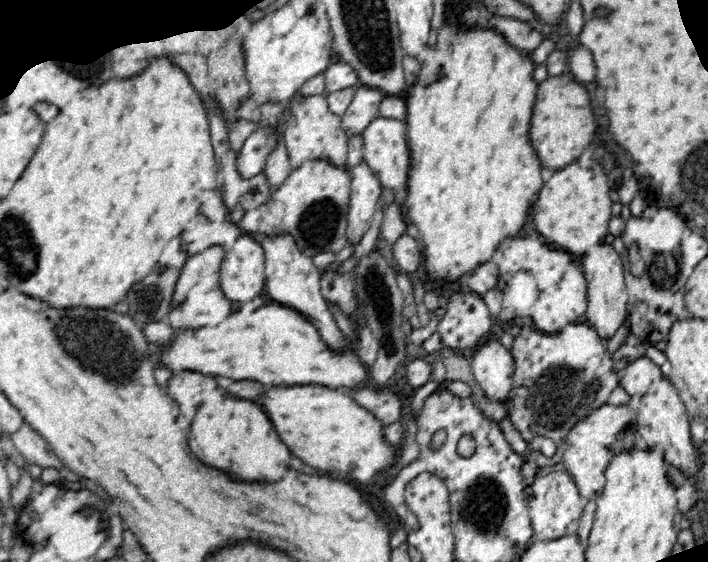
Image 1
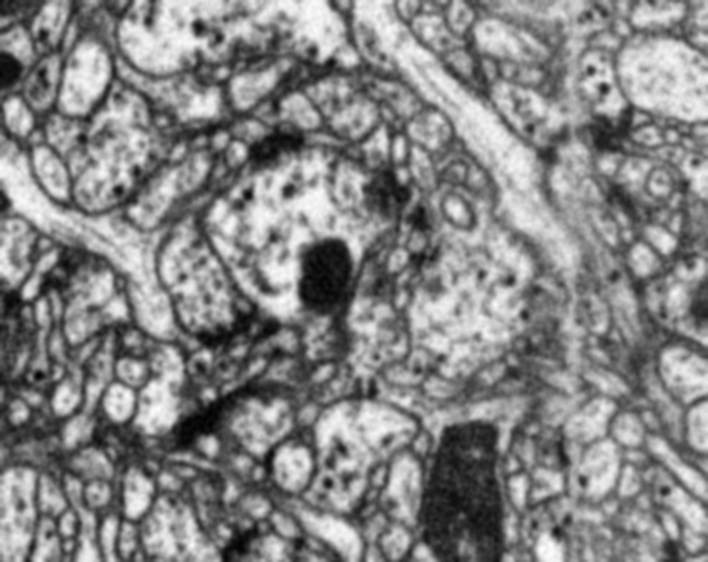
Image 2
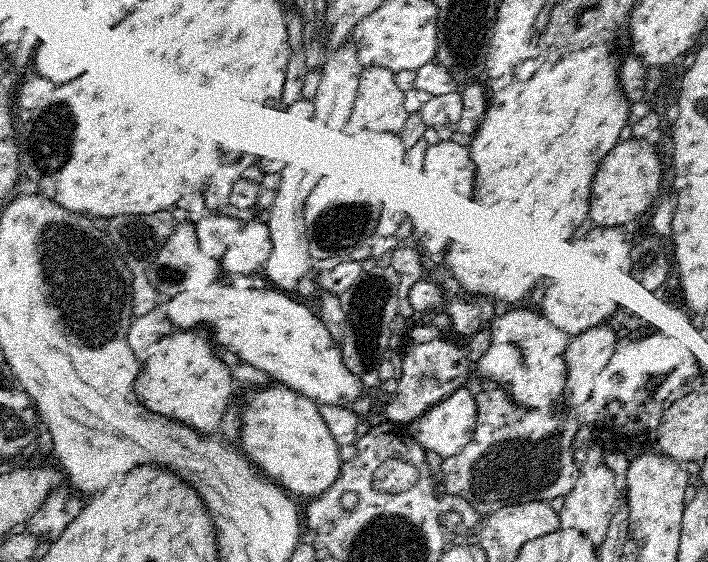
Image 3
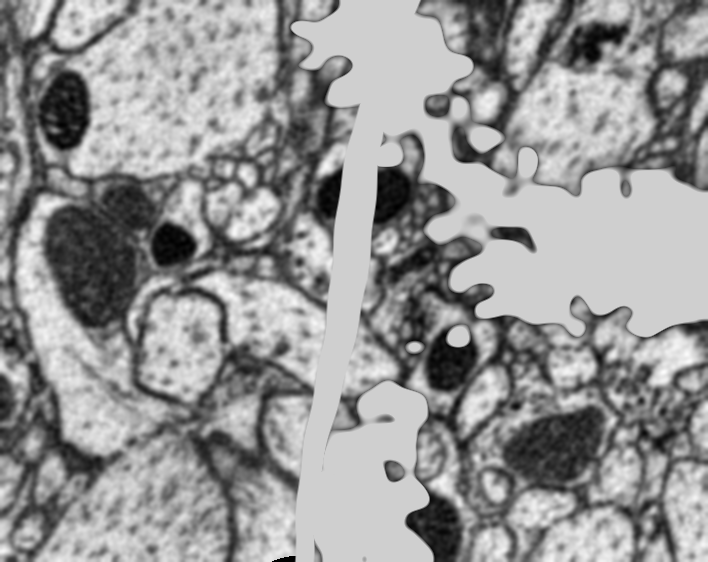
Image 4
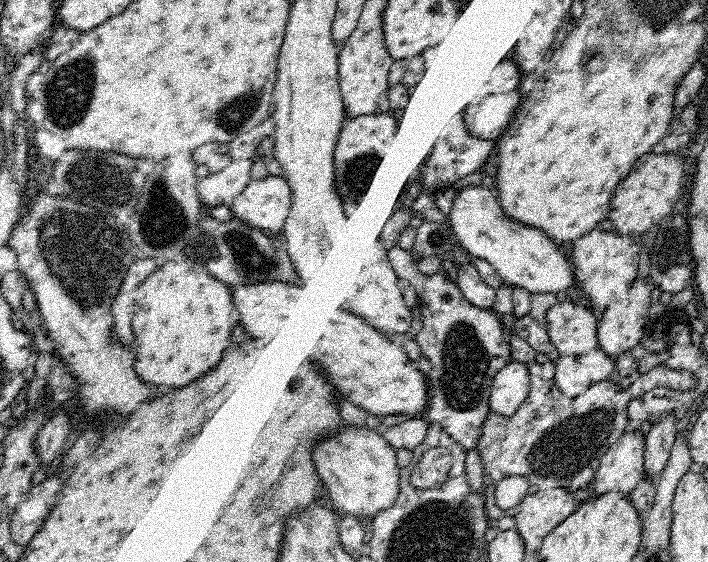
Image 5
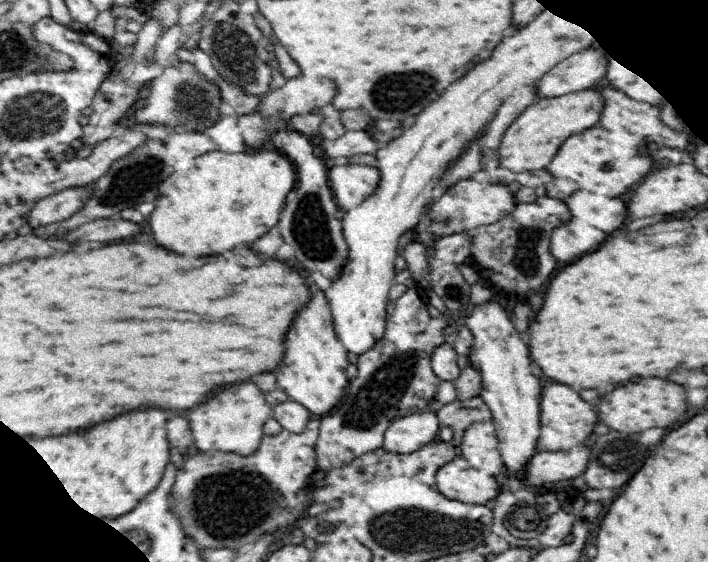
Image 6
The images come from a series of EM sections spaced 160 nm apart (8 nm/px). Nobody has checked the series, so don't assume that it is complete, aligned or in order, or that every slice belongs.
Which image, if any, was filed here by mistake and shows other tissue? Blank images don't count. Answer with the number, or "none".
2

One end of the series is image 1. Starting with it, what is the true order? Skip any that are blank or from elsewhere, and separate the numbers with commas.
1, 3, 4, 5, 6

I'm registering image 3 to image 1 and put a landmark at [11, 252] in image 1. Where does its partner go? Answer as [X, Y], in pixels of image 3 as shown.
[35, 150]

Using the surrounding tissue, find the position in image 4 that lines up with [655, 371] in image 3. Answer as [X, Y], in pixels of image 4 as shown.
[676, 368]

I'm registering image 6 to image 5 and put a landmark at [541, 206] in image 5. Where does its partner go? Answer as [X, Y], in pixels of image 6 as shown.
[541, 343]

